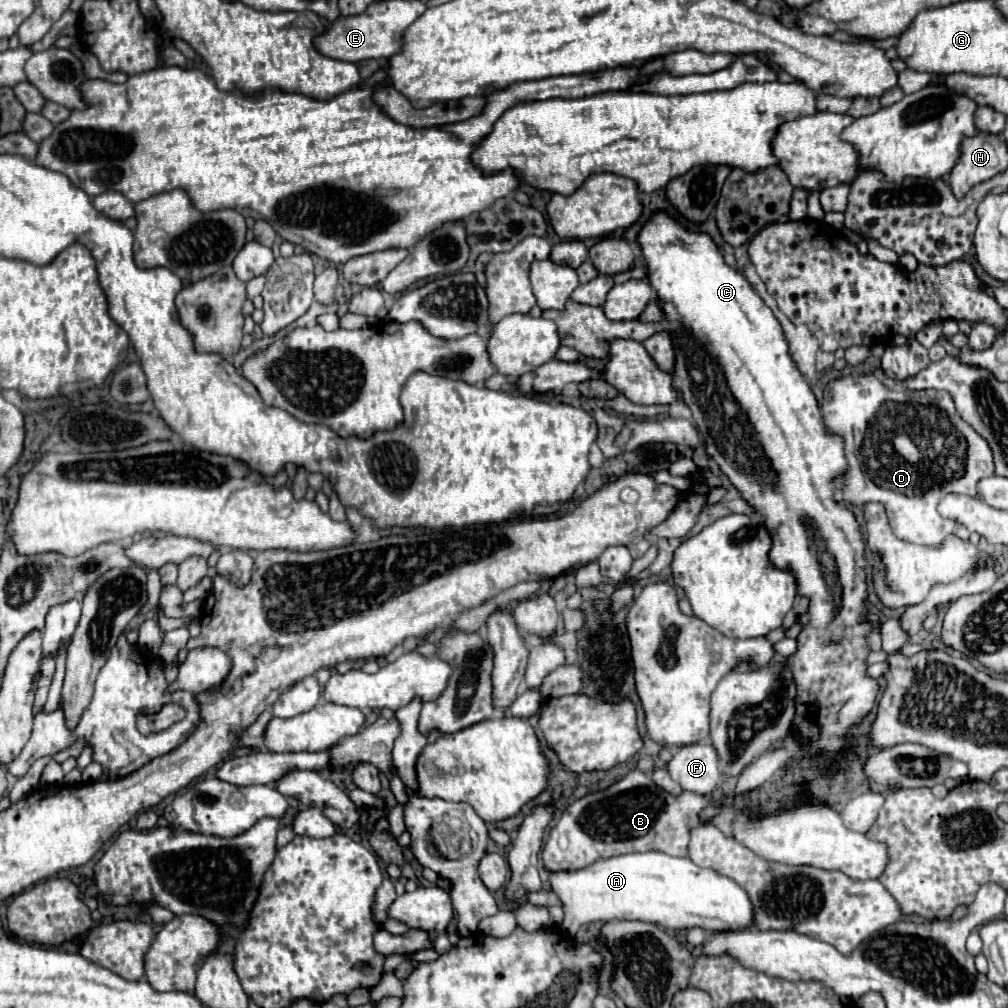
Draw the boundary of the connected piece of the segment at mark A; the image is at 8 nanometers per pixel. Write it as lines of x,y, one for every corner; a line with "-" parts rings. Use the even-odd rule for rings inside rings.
644,852
644,854
624,854
608,860
594,862
584,870
574,872
552,872
550,886
564,902
564,922
562,932
576,936
578,928
586,922
610,922
610,920
640,920
652,922
670,930
702,928
708,932
732,932
748,930
754,926
754,906
748,892
736,884
732,878
716,874
712,868
700,868
690,858
676,858
664,852

